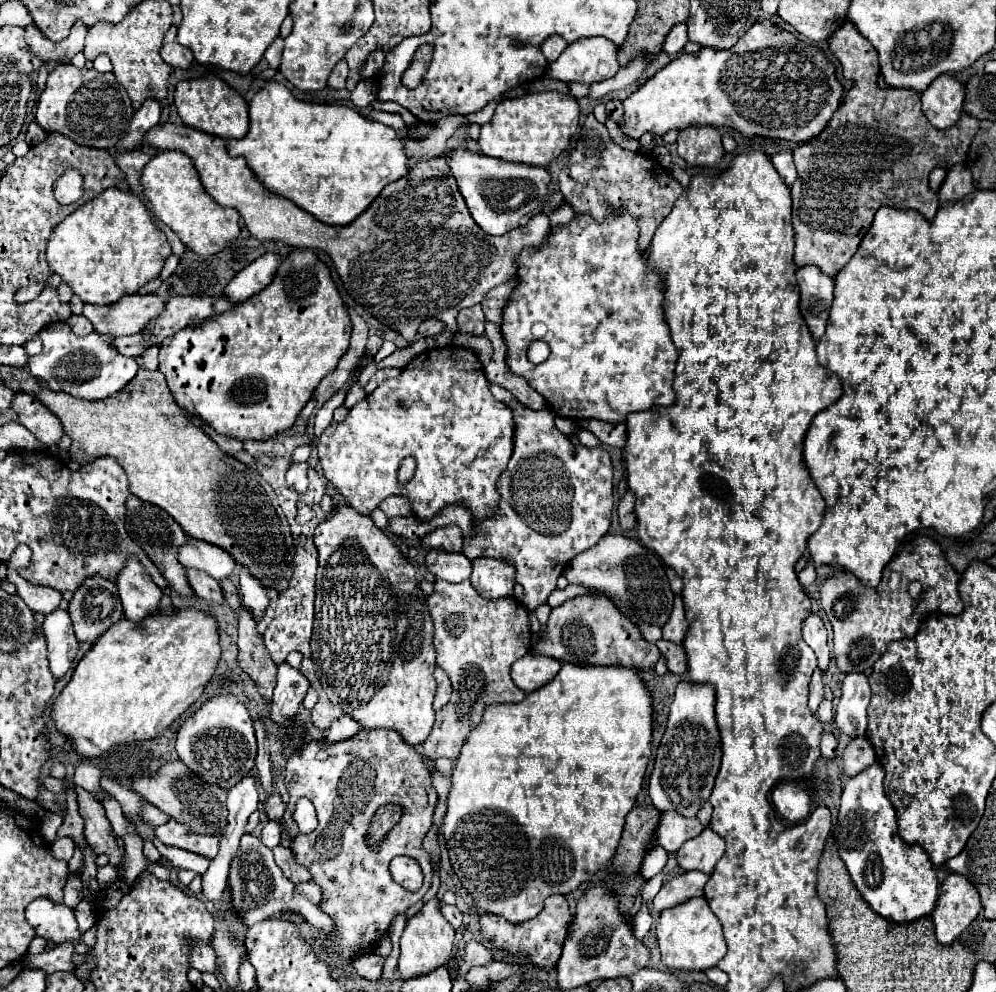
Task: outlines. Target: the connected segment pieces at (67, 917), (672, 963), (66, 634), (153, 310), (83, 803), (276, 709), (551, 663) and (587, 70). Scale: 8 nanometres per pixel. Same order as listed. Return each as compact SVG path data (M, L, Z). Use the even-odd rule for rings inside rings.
M37 898L27 906L25 920L35 928L37 936L45 940L53 940L57 944L81 940L75 912L65 904L57 904L47 898Z
M693 898L685 904L679 904L677 908L661 912L655 938L657 938L659 952L661 952L661 962L671 970L705 972L707 968L717 966L717 962L723 960L727 952L721 924L711 912L705 898Z
M57 608L49 614L45 614L41 628L47 638L49 668L55 678L61 678L71 668L71 662L79 650L79 642L73 634L69 612Z
M129 294L115 304L97 306L85 304L83 314L101 334L127 336L137 334L147 328L153 320L161 316L165 308L165 298L157 294Z
M83 788L77 790L77 802L79 802L79 814L85 820L85 838L93 846L97 854L107 852L109 864L119 866L121 858L124 858L125 849L119 848L116 837L112 834L109 820L105 816L105 808L99 800L93 798L93 794L85 792Z
M287 662L277 666L277 686L271 700L271 718L283 722L297 714L297 708L309 690L309 680Z
M529 652L527 656L519 658L511 666L511 678L513 682L527 694L535 692L537 688L549 684L557 672L561 670L561 662L547 658L547 656L537 656Z
M581 38L549 64L549 76L565 84L593 84L615 76L619 70L617 46L607 38Z

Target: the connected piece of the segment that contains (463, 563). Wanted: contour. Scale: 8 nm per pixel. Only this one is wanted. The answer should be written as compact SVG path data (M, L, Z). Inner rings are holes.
M431 550L425 558L425 568L437 578L437 580L449 580L449 582L463 582L471 576L471 560L465 554L449 554L449 552L437 552Z

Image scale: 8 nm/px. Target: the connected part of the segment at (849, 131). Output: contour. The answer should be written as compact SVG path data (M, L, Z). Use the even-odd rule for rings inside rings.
M845 22L829 38L829 48L839 58L845 78L853 80L853 86L847 92L843 106L839 106L839 110L827 124L827 128L807 144L793 150L799 178L791 188L791 196L793 196L793 230L795 230L793 262L797 266L813 264L819 266L827 276L835 276L855 254L863 234L869 230L873 222L877 208L881 206L895 206L905 210L911 208L921 212L929 220L935 216L939 200L937 192L929 188L927 182L929 172L937 166L949 170L965 160L969 144L979 130L979 120L969 114L961 114L961 120L957 120L953 128L937 130L921 112L917 92L879 88L877 50L869 44L867 38L861 36L861 32L851 22Z

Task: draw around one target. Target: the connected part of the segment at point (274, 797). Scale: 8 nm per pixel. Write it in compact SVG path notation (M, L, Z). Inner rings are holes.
M271 794L271 796L267 798L263 810L265 810L265 814L267 814L269 820L275 820L275 822L281 824L281 816L283 816L283 812L285 812L285 804L283 804L283 800L281 800L279 794Z

